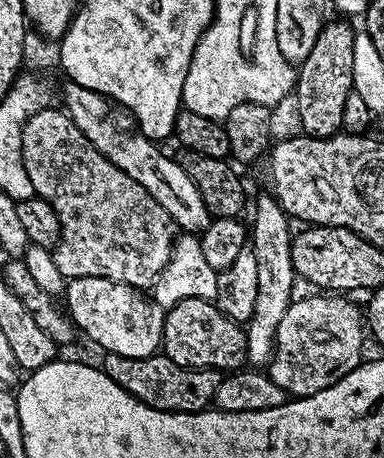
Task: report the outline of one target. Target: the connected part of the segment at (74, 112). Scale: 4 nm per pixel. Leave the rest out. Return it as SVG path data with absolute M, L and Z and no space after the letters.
M67 84L63 90L63 98L67 101L66 113L74 121L74 126L79 128L87 140L110 163L121 168L130 179L141 184L153 200L168 212L171 221L184 233L200 234L211 223L211 213L205 206L204 198L193 180L189 179L188 173L181 168L179 162L161 154L158 146L152 139L144 137L141 132L129 132L119 128L116 122L105 116L111 112L110 101L91 89L81 88L74 84Z

